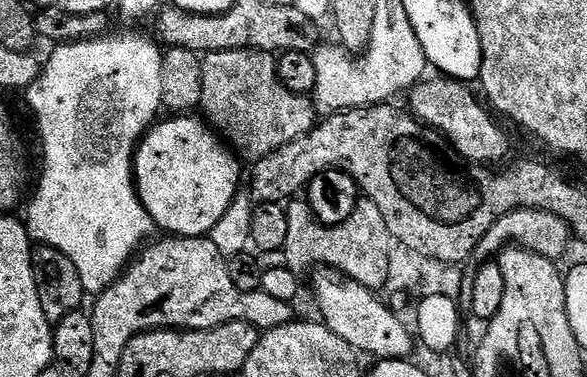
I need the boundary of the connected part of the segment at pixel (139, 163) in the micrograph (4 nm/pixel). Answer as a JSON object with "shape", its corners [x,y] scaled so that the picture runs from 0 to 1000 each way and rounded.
{"shape":[[[295,308],[281,324],[266,326],[245,358],[230,401],[230,493],[237,525],[247,541],[266,602],[281,607],[283,618],[296,629],[351,629],[395,541],[411,493],[407,491],[411,435],[405,416],[354,326],[334,313],[332,308]]]}

